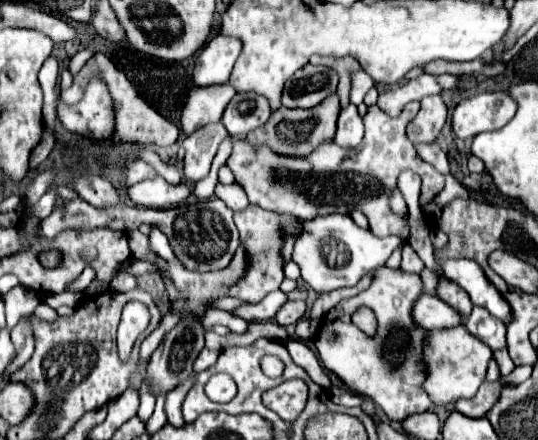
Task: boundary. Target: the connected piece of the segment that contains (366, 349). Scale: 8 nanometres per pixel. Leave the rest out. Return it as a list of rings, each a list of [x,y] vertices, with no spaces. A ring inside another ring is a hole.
[[[382,266],[374,272],[372,284],[364,292],[354,298],[340,300],[326,312],[314,338],[324,368],[334,372],[354,394],[370,398],[388,420],[396,422],[402,422],[410,414],[426,412],[434,406],[428,394],[420,388],[426,378],[424,366],[420,364],[424,332],[414,324],[410,316],[412,304],[422,292],[424,286],[418,274]],[[358,306],[368,306],[376,314],[378,334],[374,338],[368,338],[360,328],[352,324],[350,316]]]

